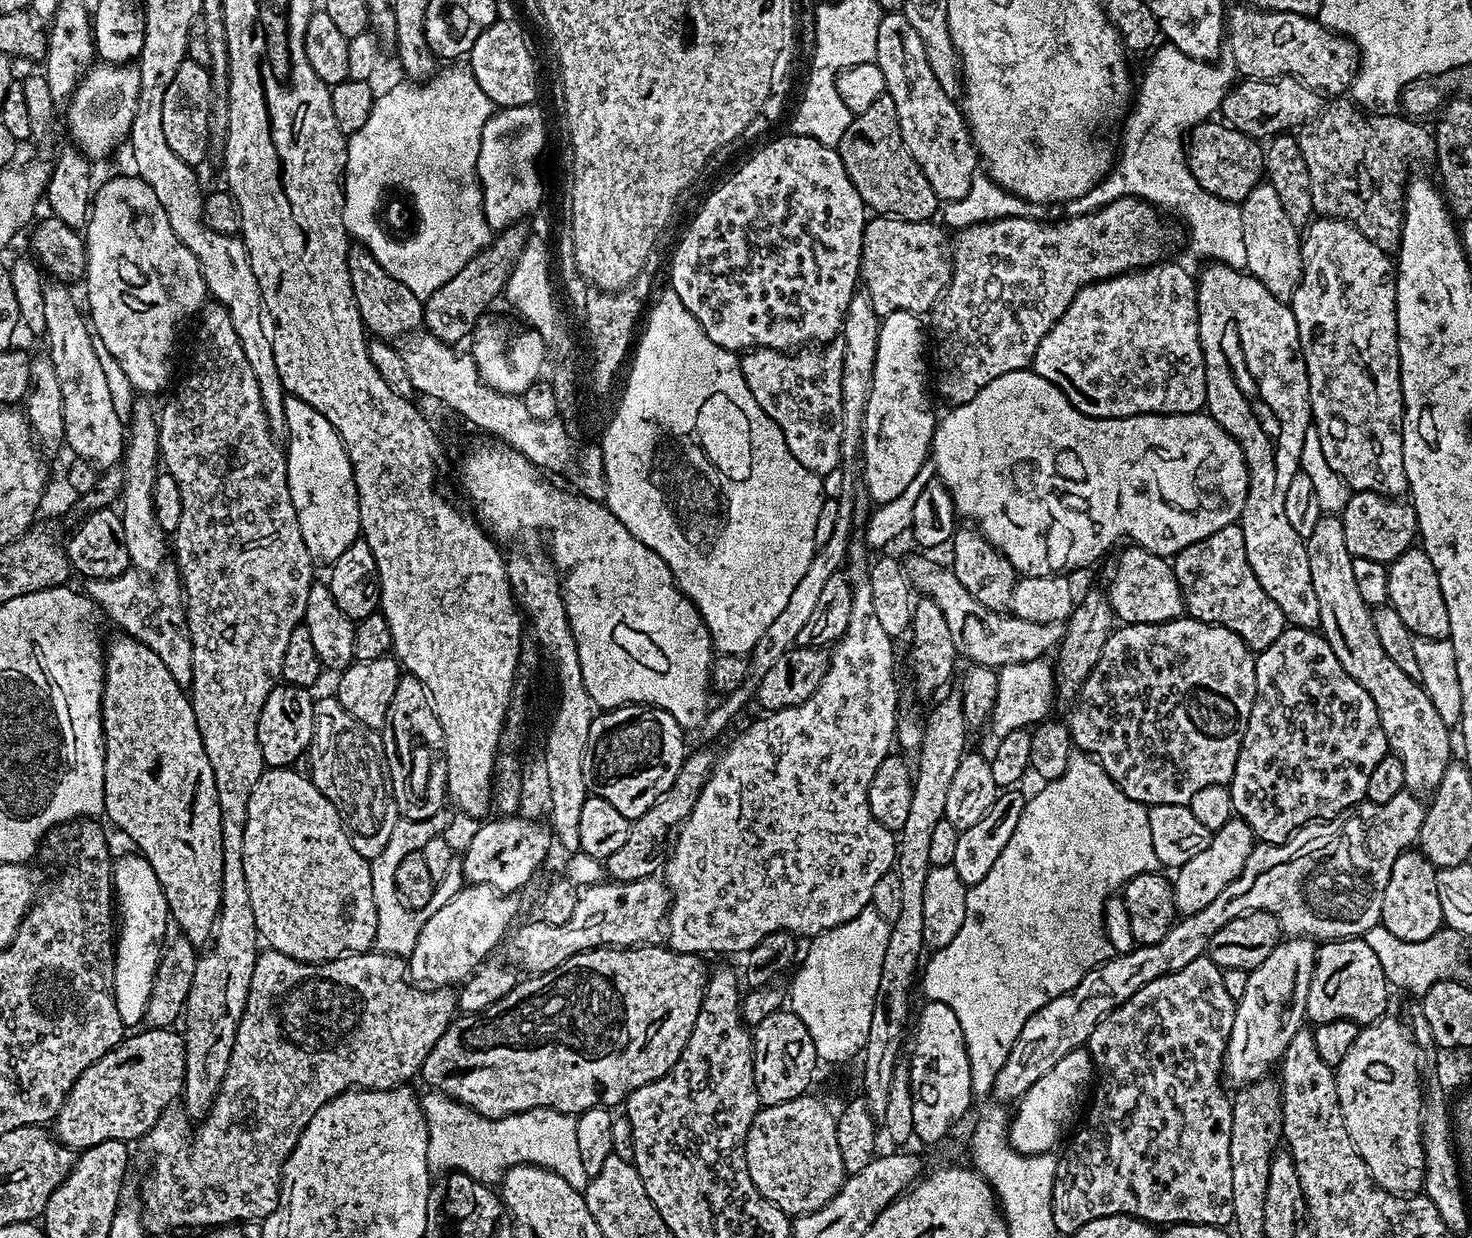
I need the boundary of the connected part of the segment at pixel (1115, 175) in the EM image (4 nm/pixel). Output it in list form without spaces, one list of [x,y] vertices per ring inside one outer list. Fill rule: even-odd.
[[[1167,42],[1161,43],[1151,56],[1152,65],[1144,76],[1144,85],[1139,85],[1138,97],[1122,128],[1122,147],[1116,163],[1099,184],[1077,200],[1068,201],[1067,215],[1085,216],[1123,196],[1137,196],[1157,209],[1169,208],[1184,219],[1192,239],[1188,248],[1200,262],[1219,262],[1244,270],[1246,238],[1240,204],[1220,200],[1202,190],[1194,174],[1190,174],[1186,155],[1188,133],[1219,113],[1220,103],[1233,87],[1232,76],[1237,75],[1234,58],[1224,54],[1215,62],[1195,60]]]

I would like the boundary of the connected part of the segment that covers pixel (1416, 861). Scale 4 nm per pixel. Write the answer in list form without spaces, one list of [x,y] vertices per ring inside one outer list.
[[[1419,850],[1403,852],[1394,862],[1394,870],[1390,874],[1390,882],[1386,882],[1386,894],[1382,898],[1382,914],[1380,923],[1394,934],[1394,938],[1406,942],[1422,942],[1440,931],[1444,924],[1442,902],[1438,902],[1436,889],[1437,869]]]

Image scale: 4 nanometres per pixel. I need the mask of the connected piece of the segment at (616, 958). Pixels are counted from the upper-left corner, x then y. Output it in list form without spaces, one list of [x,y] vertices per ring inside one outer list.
[[[637,946],[635,948],[594,948],[590,952],[574,954],[562,966],[549,972],[529,975],[521,979],[498,1002],[494,1002],[486,1010],[475,1014],[460,1014],[449,1024],[446,1034],[438,1038],[438,1042],[430,1050],[422,1069],[422,1077],[429,1089],[438,1091],[451,1100],[473,1108],[478,1114],[497,1120],[515,1112],[525,1112],[535,1108],[553,1108],[559,1112],[579,1114],[591,1108],[615,1109],[615,1104],[623,1105],[634,1090],[662,1078],[678,1062],[686,1042],[690,1042],[690,1034],[694,1030],[694,1022],[698,1022],[698,1014],[704,1001],[704,987],[708,984],[710,968],[704,965],[705,957],[694,952],[673,952],[667,946]]]

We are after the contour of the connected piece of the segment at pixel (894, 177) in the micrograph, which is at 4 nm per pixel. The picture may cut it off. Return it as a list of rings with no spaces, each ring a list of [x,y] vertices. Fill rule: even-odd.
[[[894,98],[880,99],[880,104],[876,104],[876,108],[872,108],[872,112],[853,115],[850,126],[846,126],[846,134],[842,134],[838,145],[842,166],[846,166],[846,174],[850,174],[850,182],[854,182],[854,190],[858,190],[862,202],[873,213],[883,213],[885,216],[911,213],[908,211],[912,208],[912,200],[919,198],[921,188],[919,183],[915,184],[915,180],[920,182],[924,179],[918,162],[914,162],[910,150],[906,150],[906,146],[902,142],[902,130],[898,126],[898,110],[892,112],[894,104]]]

